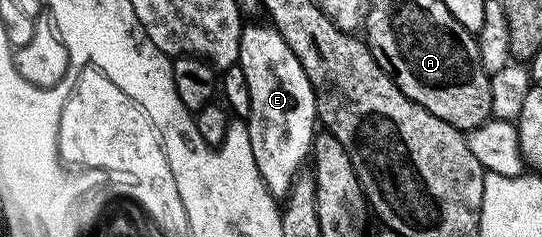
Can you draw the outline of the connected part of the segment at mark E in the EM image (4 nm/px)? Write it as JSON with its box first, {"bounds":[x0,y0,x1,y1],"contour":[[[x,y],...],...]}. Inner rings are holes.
{"bounds":[238,25,318,200],"contour":[[[245,25],[240,37],[238,65],[246,72],[246,84],[250,84],[250,112],[246,121],[250,148],[254,148],[254,164],[258,164],[268,193],[283,200],[312,153],[312,140],[318,133],[316,90],[302,64],[298,64],[298,56],[290,52],[290,44],[282,40],[275,26],[263,25]]]}

